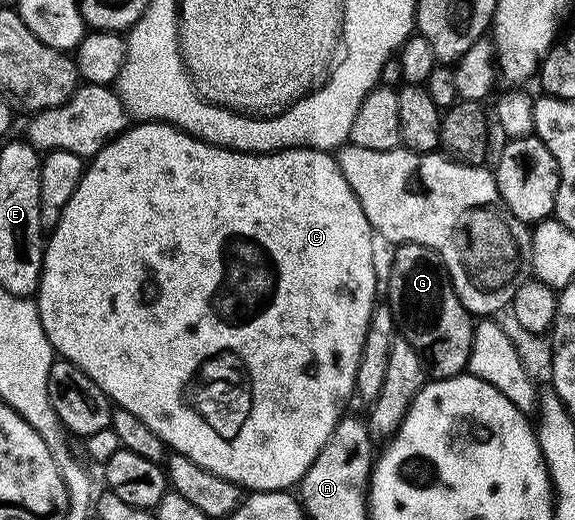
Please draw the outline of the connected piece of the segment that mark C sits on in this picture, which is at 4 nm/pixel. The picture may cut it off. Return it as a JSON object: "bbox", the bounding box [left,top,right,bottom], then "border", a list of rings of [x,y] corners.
{"bbox":[37,122,381,492],"border":[[[135,122],[126,130],[119,133],[115,139],[110,140],[97,155],[90,157],[89,163],[84,167],[83,177],[73,192],[73,198],[65,204],[65,210],[59,216],[59,222],[55,228],[50,229],[45,240],[43,250],[43,273],[39,279],[37,303],[39,317],[49,338],[52,349],[62,359],[73,362],[105,390],[105,394],[111,400],[112,405],[129,410],[129,414],[137,414],[153,434],[157,434],[163,440],[168,449],[185,454],[197,462],[205,470],[213,470],[221,478],[229,478],[229,482],[238,484],[240,489],[252,492],[281,492],[291,490],[298,485],[299,480],[305,474],[305,470],[313,464],[313,458],[321,454],[321,446],[329,440],[329,434],[333,432],[339,419],[345,415],[343,408],[347,399],[352,399],[355,391],[355,379],[357,378],[357,366],[361,362],[361,350],[365,346],[365,334],[369,330],[371,315],[377,303],[375,291],[380,291],[381,280],[375,277],[375,244],[376,237],[371,230],[369,218],[365,218],[365,210],[361,210],[361,202],[353,194],[349,182],[341,174],[334,155],[330,151],[317,148],[285,148],[277,152],[235,152],[232,148],[219,148],[204,140],[198,140],[182,128],[174,124],[162,122]]]}

